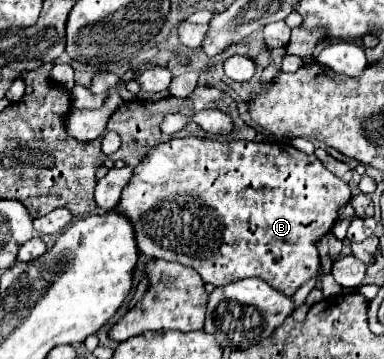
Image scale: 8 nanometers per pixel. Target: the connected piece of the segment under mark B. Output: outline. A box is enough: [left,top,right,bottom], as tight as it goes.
[115,138,351,296]

